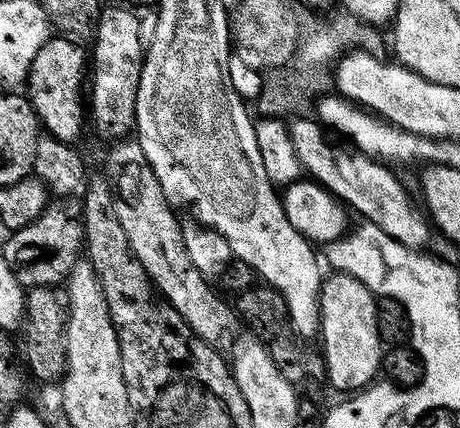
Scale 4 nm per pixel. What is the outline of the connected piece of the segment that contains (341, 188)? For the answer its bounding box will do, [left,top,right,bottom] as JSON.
[289,116,431,250]

